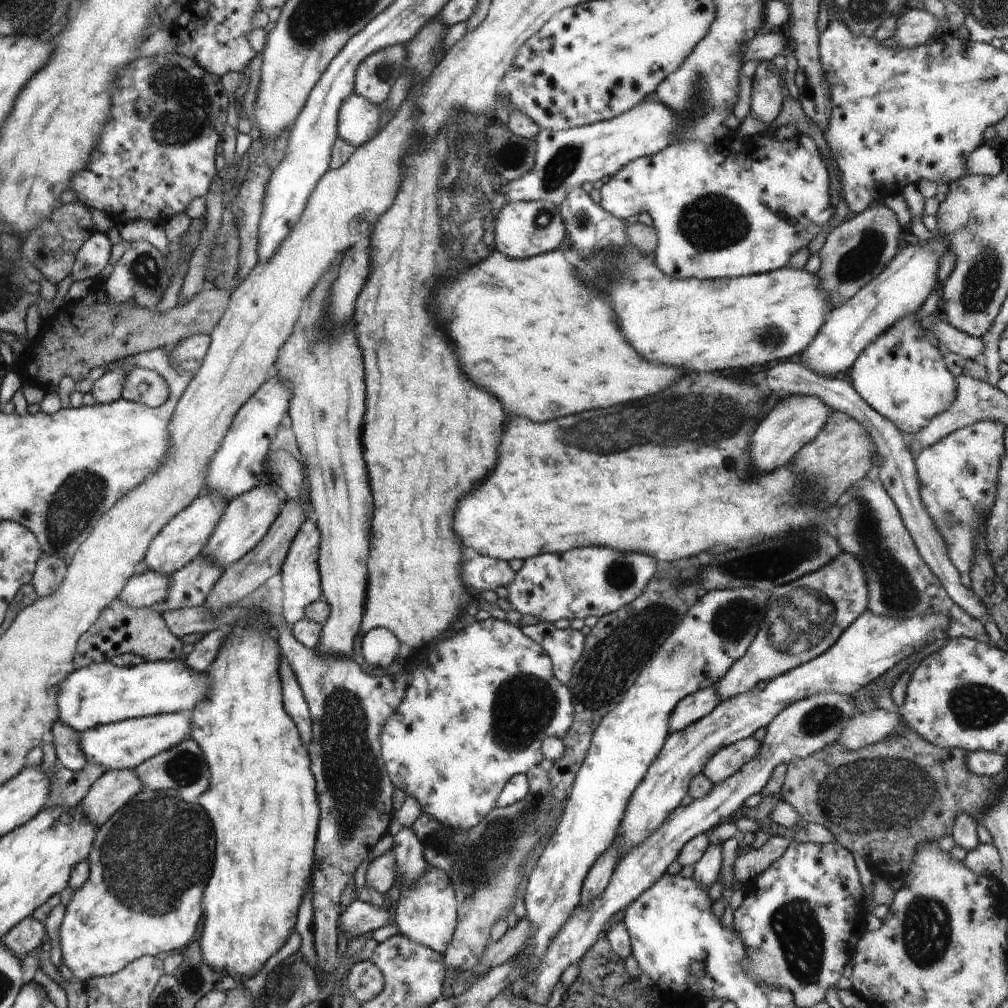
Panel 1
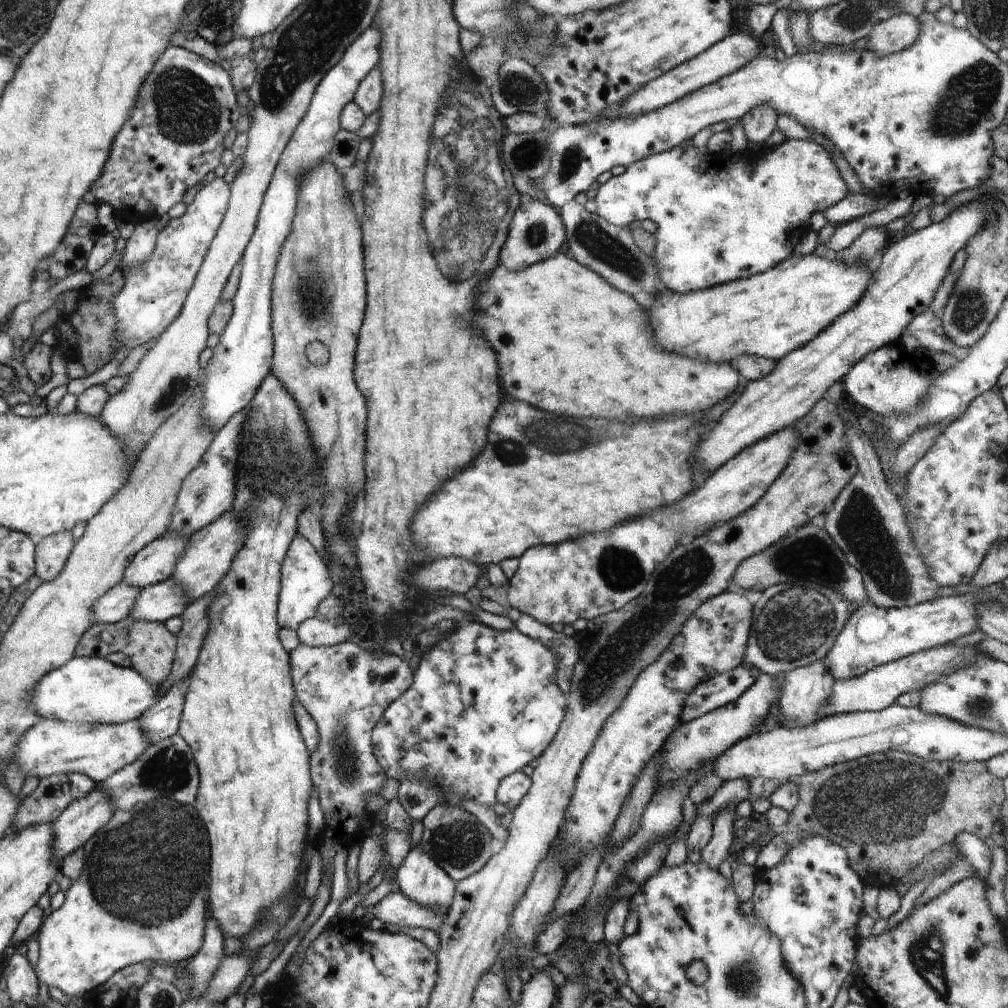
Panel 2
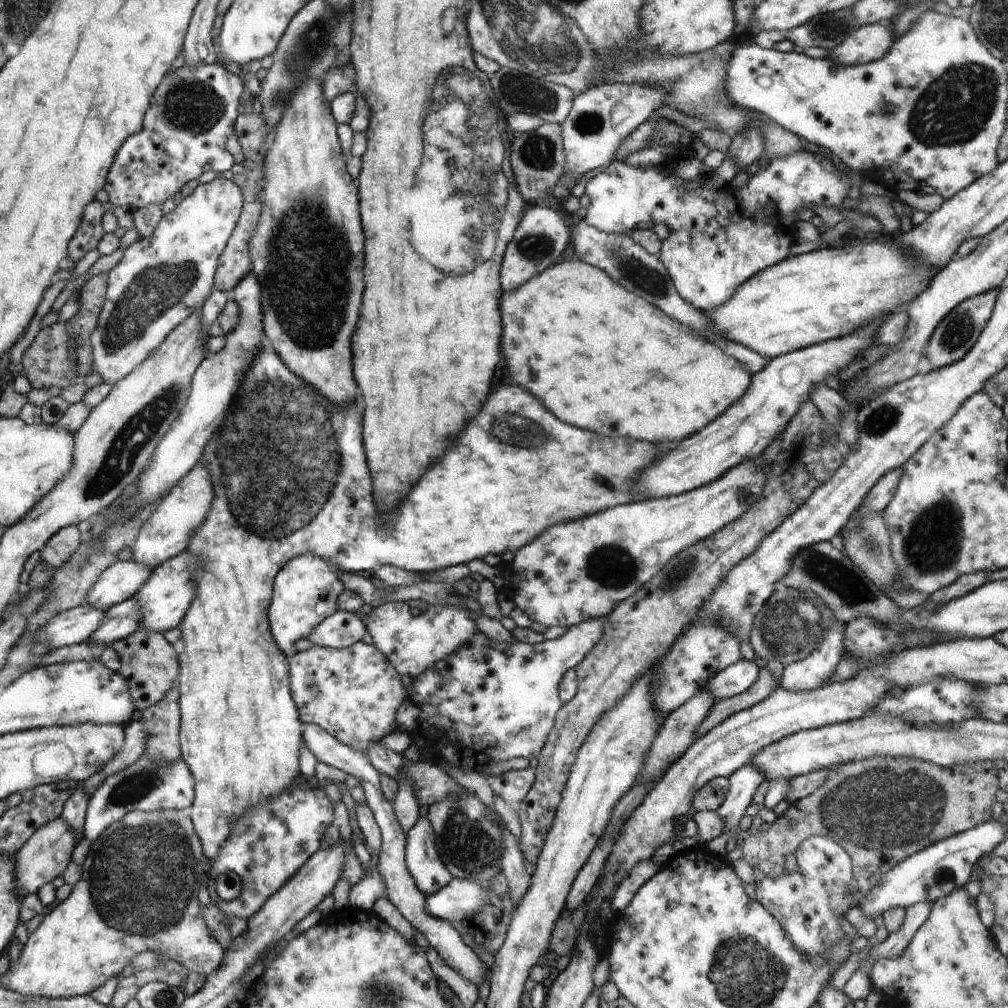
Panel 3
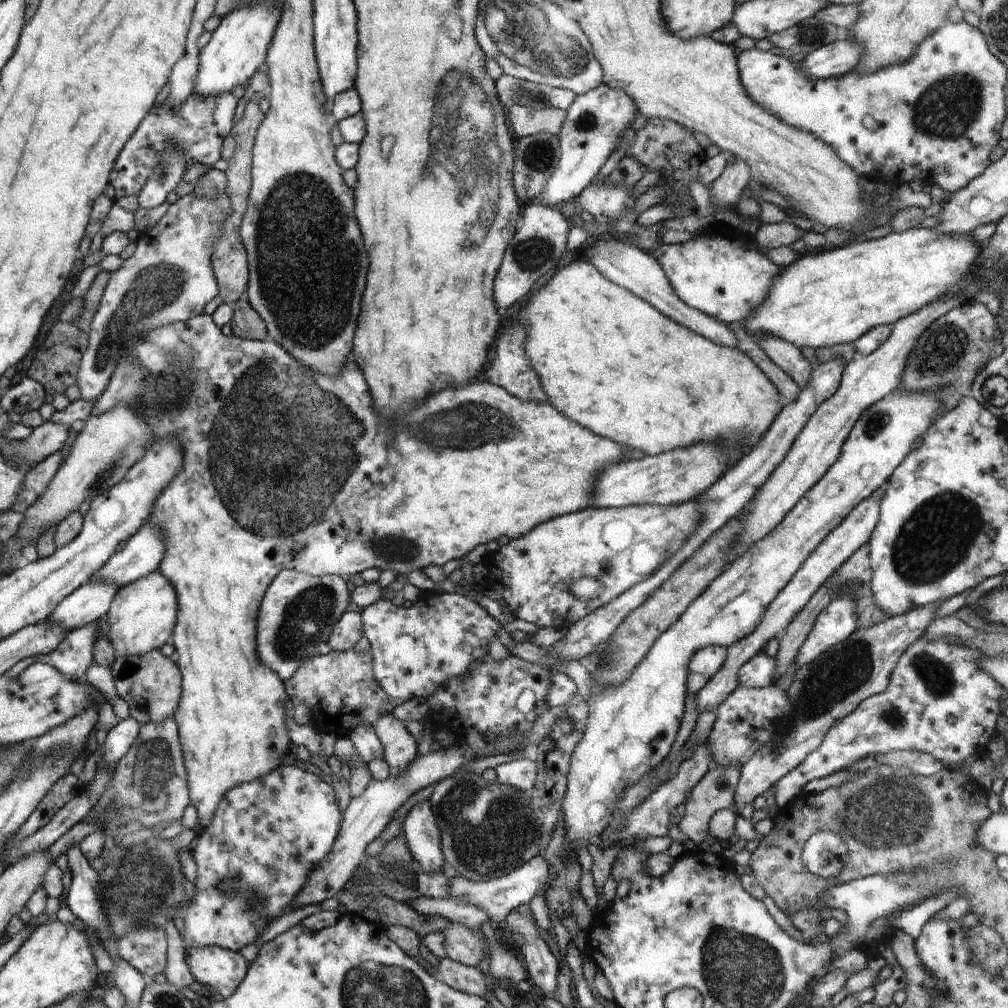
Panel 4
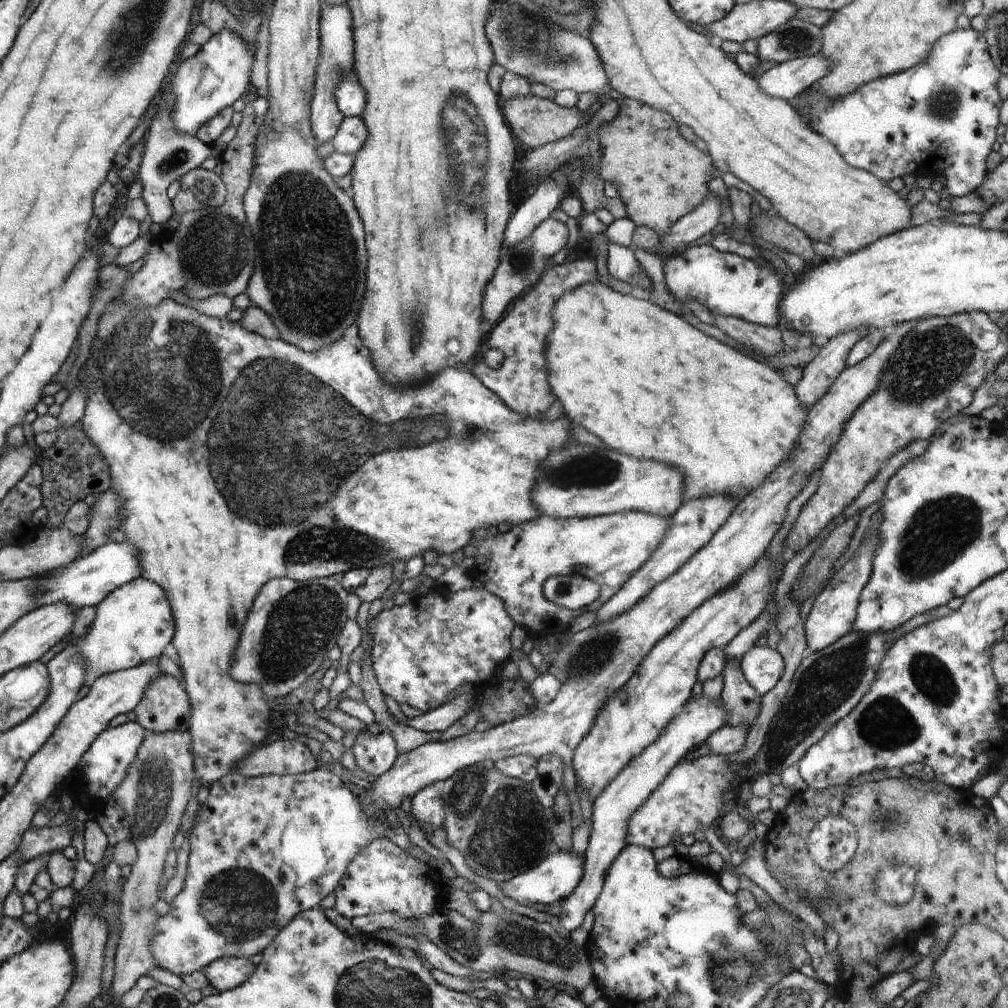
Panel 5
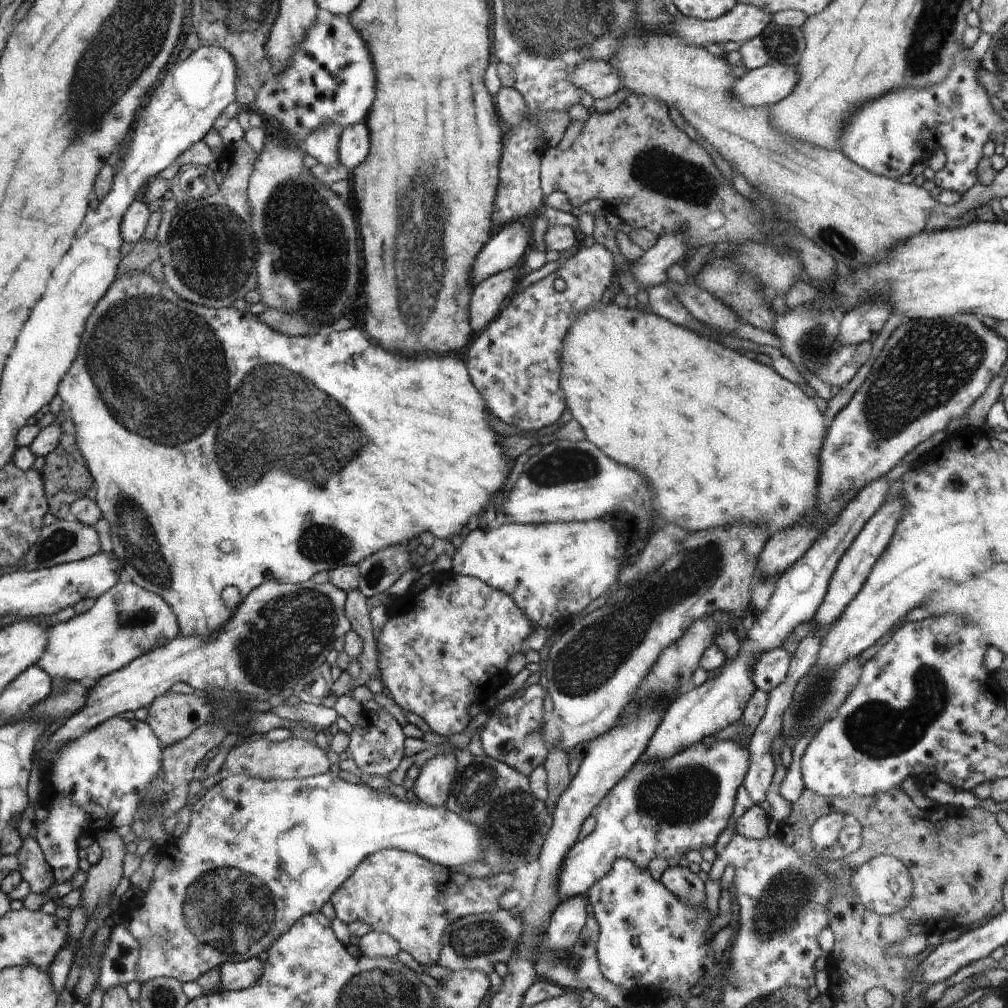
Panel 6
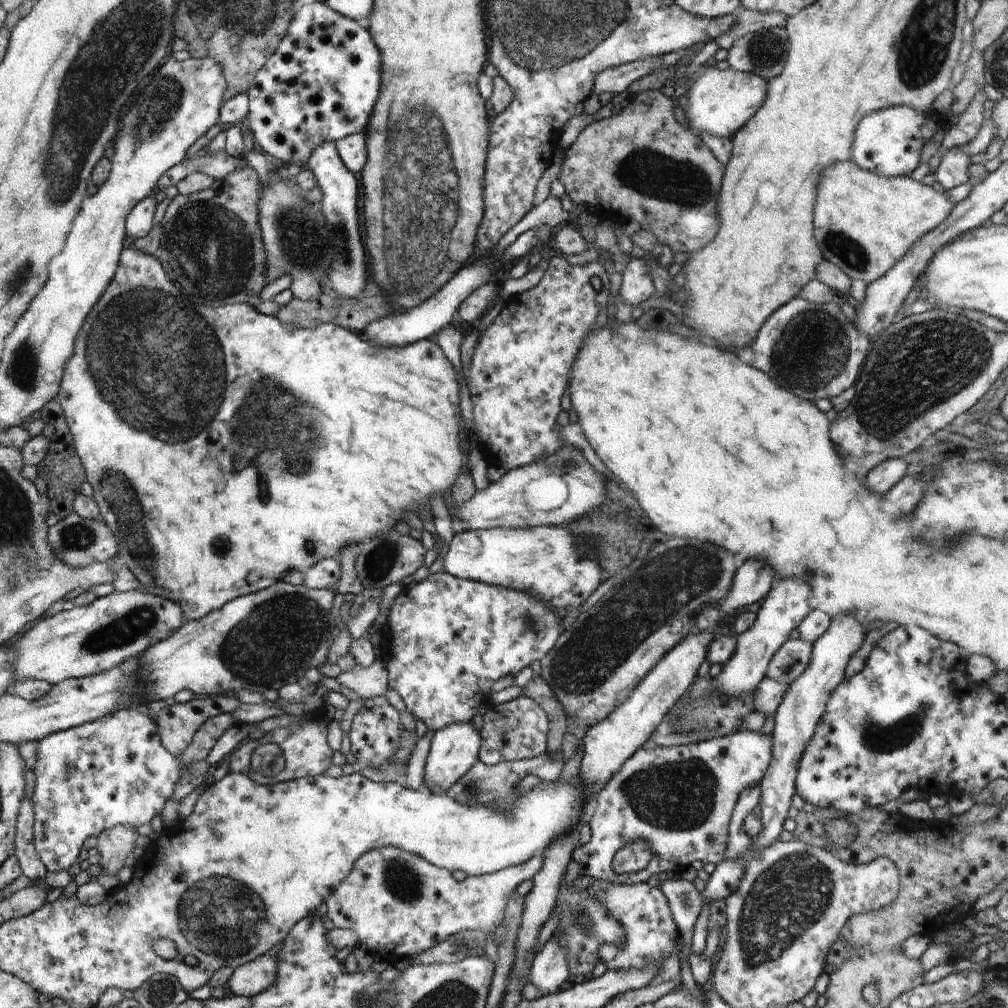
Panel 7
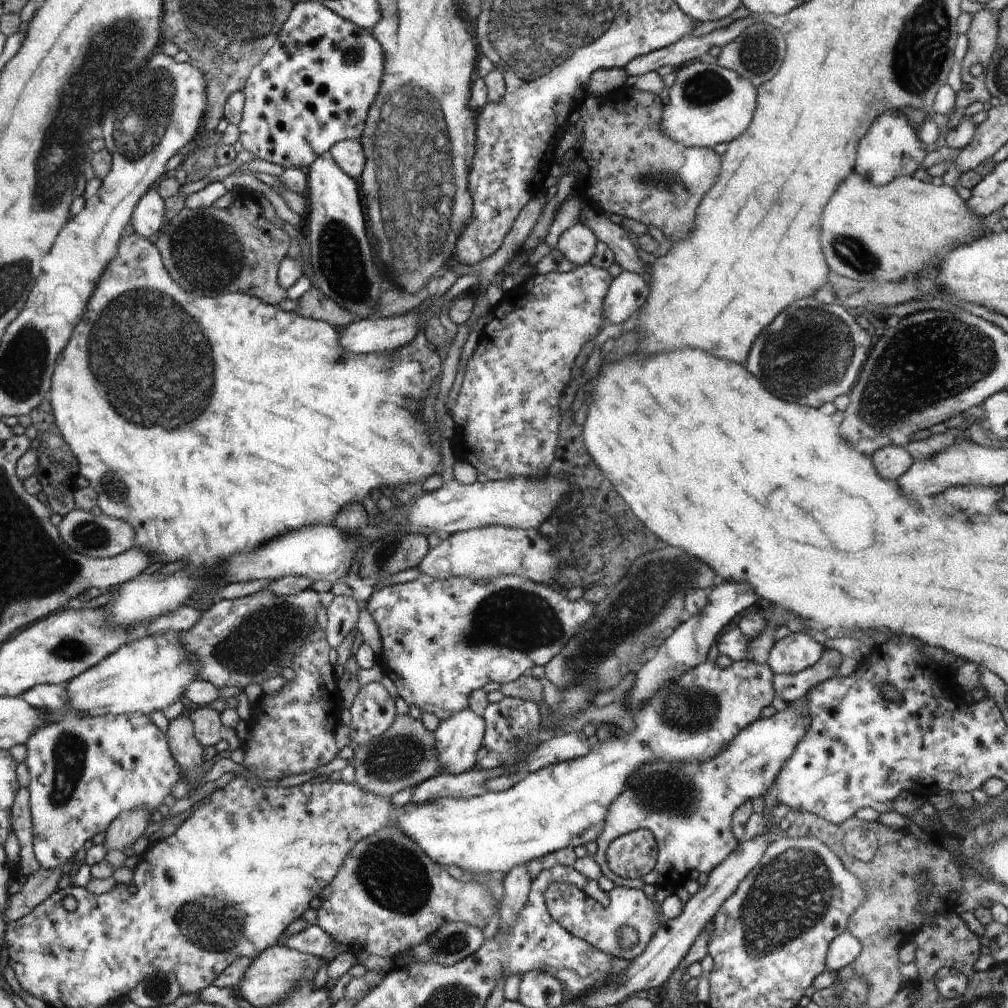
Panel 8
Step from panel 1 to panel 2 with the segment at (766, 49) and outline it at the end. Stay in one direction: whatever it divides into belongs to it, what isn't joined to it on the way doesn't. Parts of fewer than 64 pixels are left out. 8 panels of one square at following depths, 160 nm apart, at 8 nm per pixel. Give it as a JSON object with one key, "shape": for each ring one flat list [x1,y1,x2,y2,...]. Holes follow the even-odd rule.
{"shape":[[732,32,721,41,713,44,709,49,701,52,698,56,679,64,671,71,665,72,663,75,651,80,645,87,636,91,626,103,623,103,622,107,616,111,609,111,604,117,633,115,644,111,651,111,674,102,680,97,694,92,696,89,713,83,715,80,728,76,746,66,753,58,763,54,762,50,764,49,765,41,758,40,752,34]]}

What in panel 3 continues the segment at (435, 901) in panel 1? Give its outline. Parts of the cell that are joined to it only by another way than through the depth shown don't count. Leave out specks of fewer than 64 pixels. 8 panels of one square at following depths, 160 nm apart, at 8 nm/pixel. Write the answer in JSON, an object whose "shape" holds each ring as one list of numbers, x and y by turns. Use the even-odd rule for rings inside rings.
{"shape":[[426,817,418,819,406,834,405,863,418,890,425,896,440,891,454,878,439,857,435,831]]}

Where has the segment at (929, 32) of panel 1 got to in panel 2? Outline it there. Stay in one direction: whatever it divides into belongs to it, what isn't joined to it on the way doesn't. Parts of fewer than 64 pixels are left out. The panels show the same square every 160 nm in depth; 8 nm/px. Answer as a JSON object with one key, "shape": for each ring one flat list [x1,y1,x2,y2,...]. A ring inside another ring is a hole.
{"shape":[[898,13,882,19,869,34,870,50,878,56,902,52,911,47,921,33,918,17,908,13]]}

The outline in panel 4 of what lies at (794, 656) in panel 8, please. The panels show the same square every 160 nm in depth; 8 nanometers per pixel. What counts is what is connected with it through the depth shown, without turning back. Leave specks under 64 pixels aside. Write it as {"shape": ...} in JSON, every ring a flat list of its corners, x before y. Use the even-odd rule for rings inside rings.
{"shape":[[755,654,747,660,738,670,738,682,740,687,764,688,774,684,775,658,767,654]]}

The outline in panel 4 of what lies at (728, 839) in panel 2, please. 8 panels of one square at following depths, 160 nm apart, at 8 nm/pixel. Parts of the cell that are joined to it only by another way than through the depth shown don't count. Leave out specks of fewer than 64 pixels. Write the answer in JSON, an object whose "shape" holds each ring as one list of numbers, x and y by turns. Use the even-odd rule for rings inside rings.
{"shape":[[938,599,926,606,914,607,865,629,858,627,846,640,836,643,816,661,798,670,787,688,791,711,786,716,786,722,775,728,772,740,741,766,734,802,728,809,740,812,760,794,765,795,776,781,788,775,822,744,826,733,837,720,850,714,865,698,883,693,900,657,915,640,923,636,943,601]]}

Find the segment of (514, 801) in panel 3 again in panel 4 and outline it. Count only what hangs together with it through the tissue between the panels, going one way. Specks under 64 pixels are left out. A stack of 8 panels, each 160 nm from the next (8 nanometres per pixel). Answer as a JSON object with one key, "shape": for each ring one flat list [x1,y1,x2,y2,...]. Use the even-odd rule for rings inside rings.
{"shape":[[526,757,502,763,495,767,497,782,529,792,537,779,537,764]]}

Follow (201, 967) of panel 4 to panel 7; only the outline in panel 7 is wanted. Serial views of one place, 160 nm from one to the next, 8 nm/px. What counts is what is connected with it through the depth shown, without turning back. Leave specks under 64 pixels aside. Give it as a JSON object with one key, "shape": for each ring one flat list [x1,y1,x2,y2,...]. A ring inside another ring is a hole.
{"shape":[[269,955,259,956,236,967,227,982,229,993,251,997,260,994,276,980,277,960]]}

